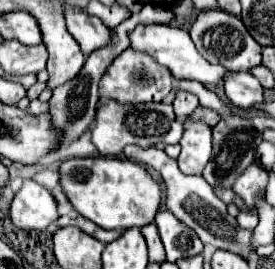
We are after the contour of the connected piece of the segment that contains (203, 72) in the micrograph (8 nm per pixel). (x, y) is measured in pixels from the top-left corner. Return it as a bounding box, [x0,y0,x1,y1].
[131,24,225,84]

